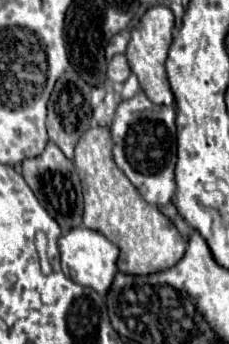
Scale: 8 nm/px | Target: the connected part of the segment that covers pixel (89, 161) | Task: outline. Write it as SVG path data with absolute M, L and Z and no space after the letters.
M107 127L87 129L75 147L73 163L85 197L83 225L103 233L119 247L117 267L121 273L147 275L173 267L183 257L187 241L179 235L167 215L163 215L155 205L149 205L139 191L131 187L131 181L123 175L123 171L119 171L119 167L115 167L111 149L113 141Z

